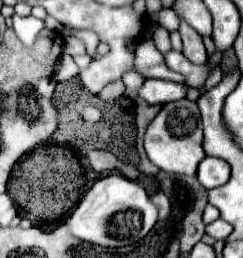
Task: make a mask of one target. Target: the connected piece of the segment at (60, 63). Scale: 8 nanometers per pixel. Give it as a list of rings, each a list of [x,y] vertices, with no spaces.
[[[63,53],[63,55],[57,59],[57,63],[55,63],[53,79],[55,79],[55,81],[67,81],[67,79],[75,77],[77,73],[79,73],[79,69],[77,69],[73,57],[69,57],[67,53]]]

